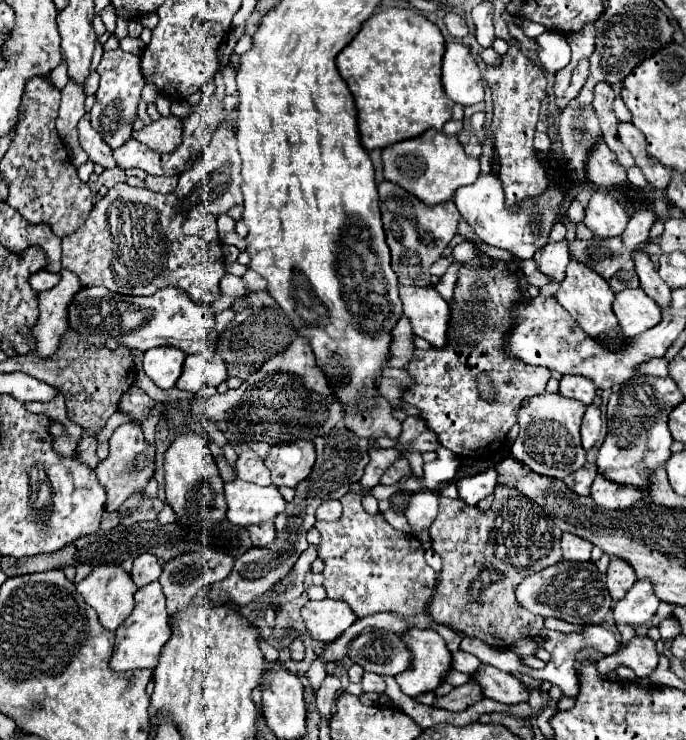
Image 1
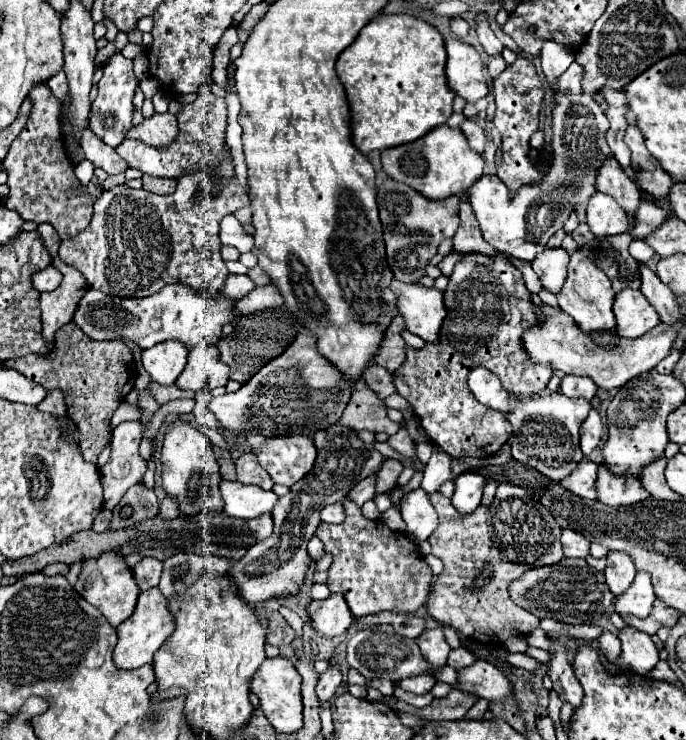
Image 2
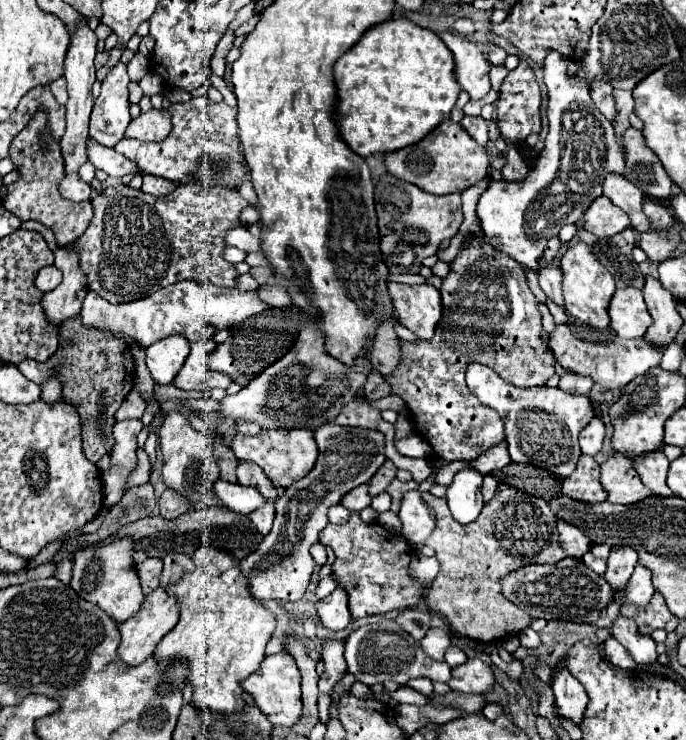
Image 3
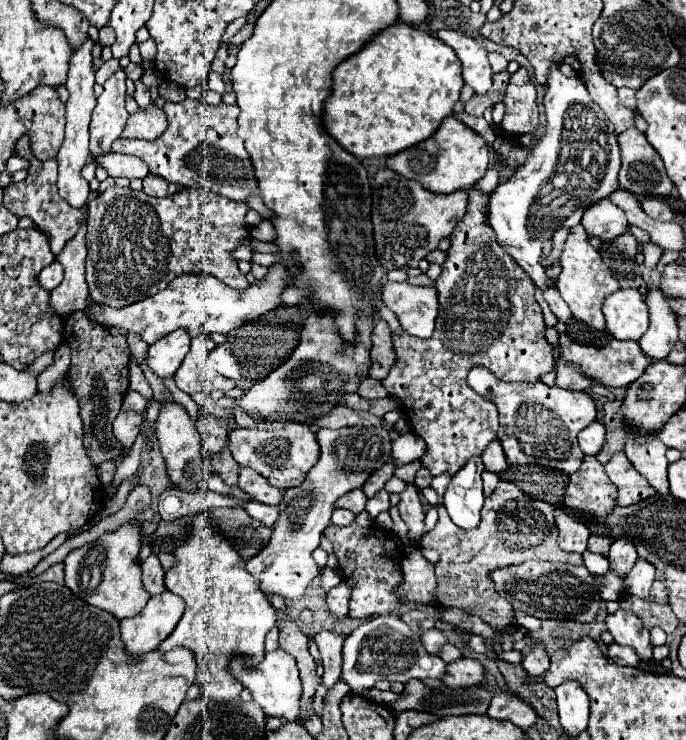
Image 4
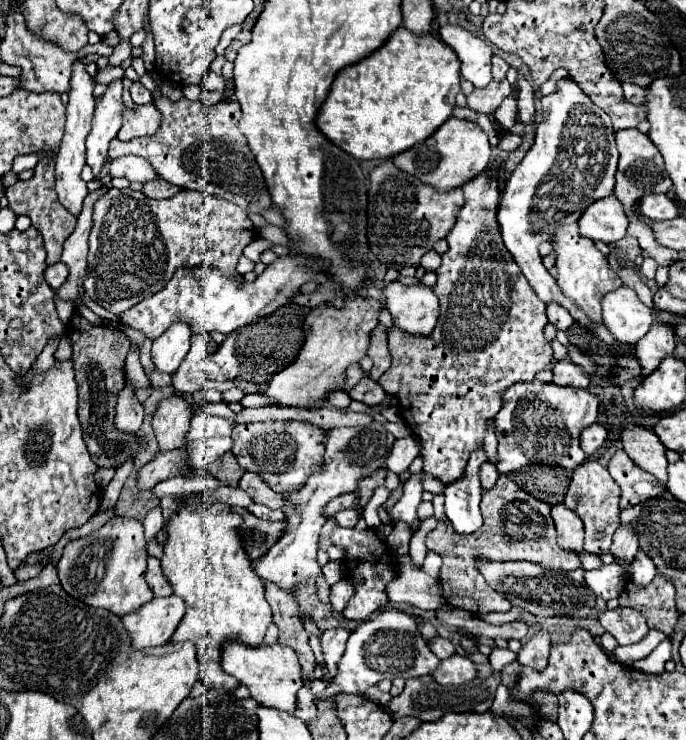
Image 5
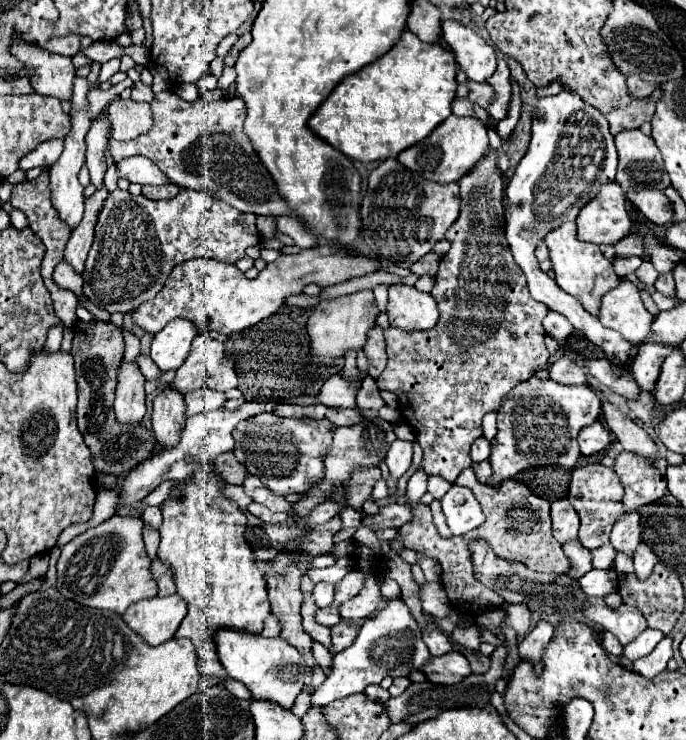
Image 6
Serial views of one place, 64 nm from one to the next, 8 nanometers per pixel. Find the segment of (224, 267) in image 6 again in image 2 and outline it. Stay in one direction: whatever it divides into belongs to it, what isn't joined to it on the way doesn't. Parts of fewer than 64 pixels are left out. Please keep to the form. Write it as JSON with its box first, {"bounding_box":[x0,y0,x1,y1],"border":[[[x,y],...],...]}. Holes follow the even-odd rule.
{"bounding_box":[72,284,236,350],"border":[[[168,284],[160,292],[156,292],[154,296],[148,296],[148,298],[112,298],[110,294],[102,294],[102,290],[88,288],[86,294],[82,296],[72,320],[92,340],[124,340],[124,342],[134,342],[142,350],[152,348],[160,342],[178,340],[188,350],[192,350],[200,342],[218,344],[218,340],[222,336],[222,326],[234,318],[234,304],[236,304],[234,300],[226,300],[222,294],[204,296],[204,294],[194,292],[188,286],[182,286],[182,284]]]}

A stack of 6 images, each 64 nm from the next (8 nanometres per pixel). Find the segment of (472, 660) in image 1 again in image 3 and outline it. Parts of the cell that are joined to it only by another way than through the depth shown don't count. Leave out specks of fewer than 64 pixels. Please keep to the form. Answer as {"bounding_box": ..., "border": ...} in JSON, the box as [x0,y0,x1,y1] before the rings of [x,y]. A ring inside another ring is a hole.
{"bounding_box":[444,646,468,666],"border":[[[450,646],[450,650],[446,652],[446,656],[444,656],[444,662],[448,664],[448,666],[458,666],[458,664],[462,664],[462,662],[466,662],[468,660],[468,656],[466,656],[466,652],[462,650],[462,648],[458,648],[458,646]]]}

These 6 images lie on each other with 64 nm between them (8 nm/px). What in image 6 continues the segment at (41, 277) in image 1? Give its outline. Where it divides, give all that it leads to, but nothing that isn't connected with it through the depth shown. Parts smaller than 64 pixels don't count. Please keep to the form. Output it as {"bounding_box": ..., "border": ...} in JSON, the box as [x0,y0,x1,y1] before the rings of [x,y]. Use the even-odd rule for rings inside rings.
{"bounding_box":[52,262,86,298],"border":[[[60,262],[60,264],[54,268],[52,278],[54,278],[54,284],[72,290],[77,297],[86,298],[86,294],[84,294],[82,289],[84,280],[80,274],[76,274],[76,272],[72,270],[70,264]]]}

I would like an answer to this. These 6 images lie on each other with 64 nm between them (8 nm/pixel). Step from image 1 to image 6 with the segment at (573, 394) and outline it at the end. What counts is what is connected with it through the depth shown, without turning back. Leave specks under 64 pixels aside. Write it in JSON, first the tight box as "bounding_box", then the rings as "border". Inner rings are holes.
{"bounding_box":[550,356,588,384],"border":[[[562,356],[558,362],[554,362],[550,368],[550,378],[554,382],[562,382],[562,384],[588,384],[586,380],[586,370],[582,366],[578,366],[570,356]]]}

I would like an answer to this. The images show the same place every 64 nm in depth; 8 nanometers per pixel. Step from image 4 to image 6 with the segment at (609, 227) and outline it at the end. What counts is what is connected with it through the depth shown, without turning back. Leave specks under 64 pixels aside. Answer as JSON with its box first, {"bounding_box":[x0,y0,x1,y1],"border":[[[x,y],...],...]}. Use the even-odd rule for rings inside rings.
{"bounding_box":[576,182,632,244],"border":[[[616,182],[604,186],[600,194],[582,208],[576,218],[578,238],[594,244],[616,244],[630,234],[632,222],[624,210],[624,196]]]}

